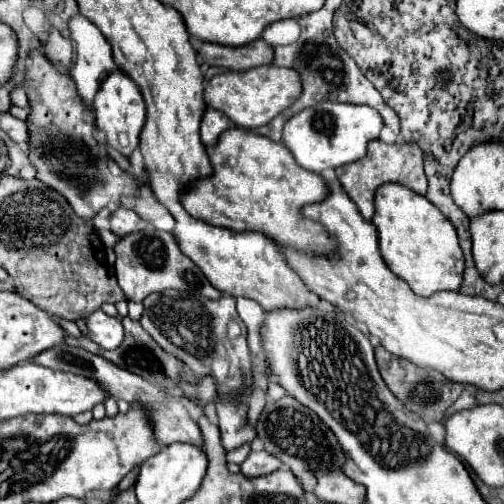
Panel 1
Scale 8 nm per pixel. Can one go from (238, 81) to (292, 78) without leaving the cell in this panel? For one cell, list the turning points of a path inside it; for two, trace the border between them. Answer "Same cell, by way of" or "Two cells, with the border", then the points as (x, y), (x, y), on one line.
Same cell, by way of (254, 98), (267, 88)

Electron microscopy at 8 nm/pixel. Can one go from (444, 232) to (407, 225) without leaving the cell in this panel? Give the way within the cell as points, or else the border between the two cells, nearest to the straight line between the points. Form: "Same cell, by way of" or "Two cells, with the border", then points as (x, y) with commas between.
Same cell, by way of (424, 229)

